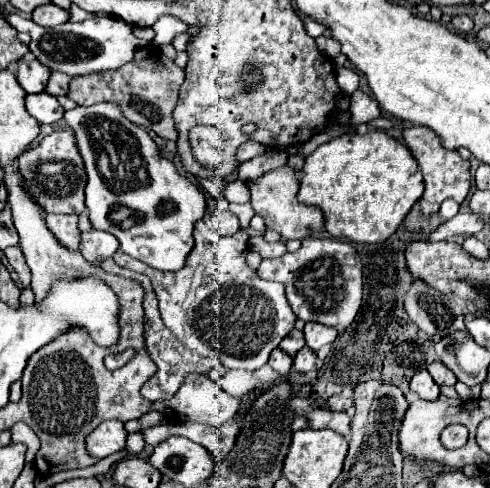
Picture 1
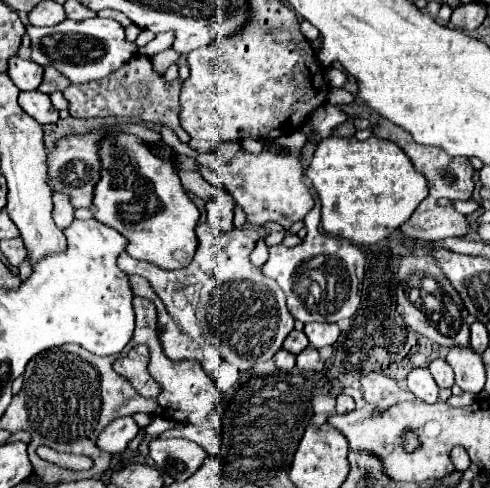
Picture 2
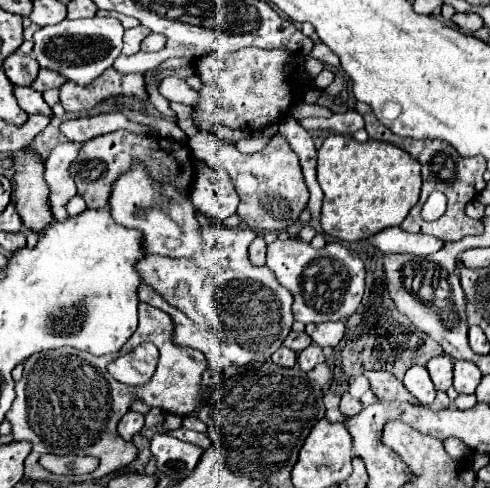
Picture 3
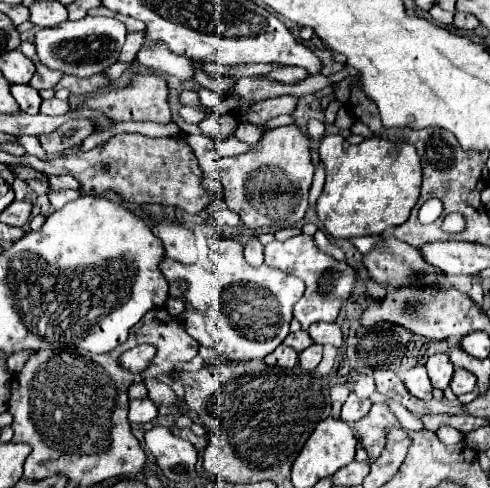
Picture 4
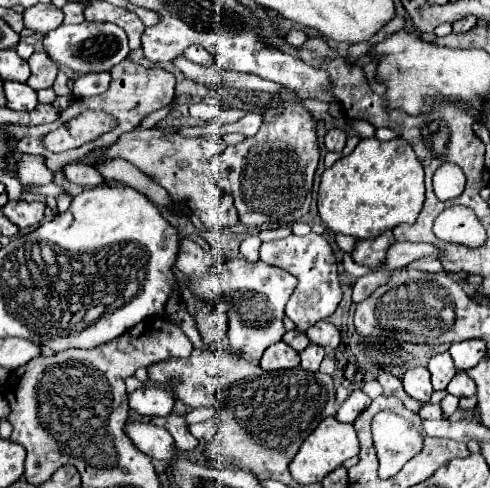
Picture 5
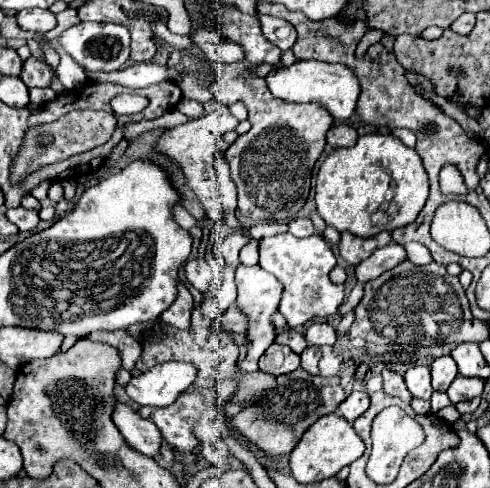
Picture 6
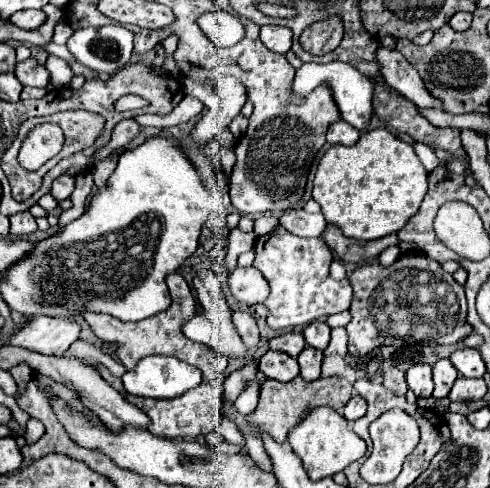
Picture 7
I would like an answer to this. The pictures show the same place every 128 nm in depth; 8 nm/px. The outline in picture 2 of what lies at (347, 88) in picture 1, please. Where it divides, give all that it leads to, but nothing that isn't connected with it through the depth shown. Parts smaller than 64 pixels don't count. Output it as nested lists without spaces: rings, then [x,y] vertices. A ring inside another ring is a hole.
[[[330,68],[330,70],[328,70],[328,82],[330,82],[330,86],[334,86],[334,88],[342,88],[342,86],[348,82],[348,76],[346,76],[342,70]]]

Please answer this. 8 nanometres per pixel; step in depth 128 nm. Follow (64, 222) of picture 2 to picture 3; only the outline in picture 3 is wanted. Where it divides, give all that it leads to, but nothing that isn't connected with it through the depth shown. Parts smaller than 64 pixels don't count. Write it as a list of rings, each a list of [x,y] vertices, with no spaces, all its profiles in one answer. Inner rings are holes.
[[[66,142],[52,150],[52,154],[46,158],[46,182],[50,186],[50,206],[56,216],[56,220],[68,220],[66,204],[72,196],[76,196],[74,180],[68,176],[68,164],[78,156],[82,144]]]

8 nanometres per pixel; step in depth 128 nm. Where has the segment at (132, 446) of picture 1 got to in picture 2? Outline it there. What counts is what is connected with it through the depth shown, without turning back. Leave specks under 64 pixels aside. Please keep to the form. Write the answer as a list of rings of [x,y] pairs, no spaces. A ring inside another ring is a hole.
[[[156,418],[146,430],[144,430],[144,438],[146,436],[150,436],[150,438],[154,438],[154,436],[158,436],[158,434],[162,434],[164,430],[168,430],[168,428],[172,428],[176,422],[174,420],[164,420],[164,418]]]

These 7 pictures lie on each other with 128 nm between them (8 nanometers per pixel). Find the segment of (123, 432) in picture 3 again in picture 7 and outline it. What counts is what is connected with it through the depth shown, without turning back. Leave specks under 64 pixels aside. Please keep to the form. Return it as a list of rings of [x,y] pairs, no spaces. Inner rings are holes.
[[[148,356],[140,364],[122,376],[128,394],[142,398],[176,398],[188,388],[202,382],[202,372],[196,366],[184,364],[178,358]]]

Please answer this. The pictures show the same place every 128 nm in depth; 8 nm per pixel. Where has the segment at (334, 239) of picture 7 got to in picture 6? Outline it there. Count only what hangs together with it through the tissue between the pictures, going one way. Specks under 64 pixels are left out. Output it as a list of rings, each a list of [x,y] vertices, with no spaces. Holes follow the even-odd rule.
[[[342,232],[342,240],[340,240],[340,256],[350,264],[356,266],[360,264],[360,260],[366,260],[376,248],[386,246],[390,242],[390,234],[388,232],[380,232],[378,236],[370,238],[370,240],[362,240],[358,236],[352,236],[348,232]]]

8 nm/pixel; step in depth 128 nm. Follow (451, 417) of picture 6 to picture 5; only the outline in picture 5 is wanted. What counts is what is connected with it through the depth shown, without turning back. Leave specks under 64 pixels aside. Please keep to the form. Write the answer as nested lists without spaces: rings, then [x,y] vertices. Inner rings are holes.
[[[448,393],[441,401],[440,406],[444,412],[444,415],[446,417],[450,417],[459,409],[459,398]]]

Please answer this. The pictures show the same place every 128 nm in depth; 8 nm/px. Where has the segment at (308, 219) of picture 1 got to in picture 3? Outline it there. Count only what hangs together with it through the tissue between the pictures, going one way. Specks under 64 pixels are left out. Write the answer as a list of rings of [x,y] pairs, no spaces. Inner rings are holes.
[[[274,136],[272,142],[256,154],[250,154],[248,158],[232,158],[232,142],[230,140],[216,140],[218,146],[216,154],[208,158],[212,162],[210,166],[216,170],[226,170],[238,196],[238,216],[246,226],[252,230],[268,230],[268,232],[282,232],[288,226],[292,226],[300,212],[308,204],[308,188],[302,180],[302,170],[298,164],[298,156],[288,148],[288,142],[282,136]]]

